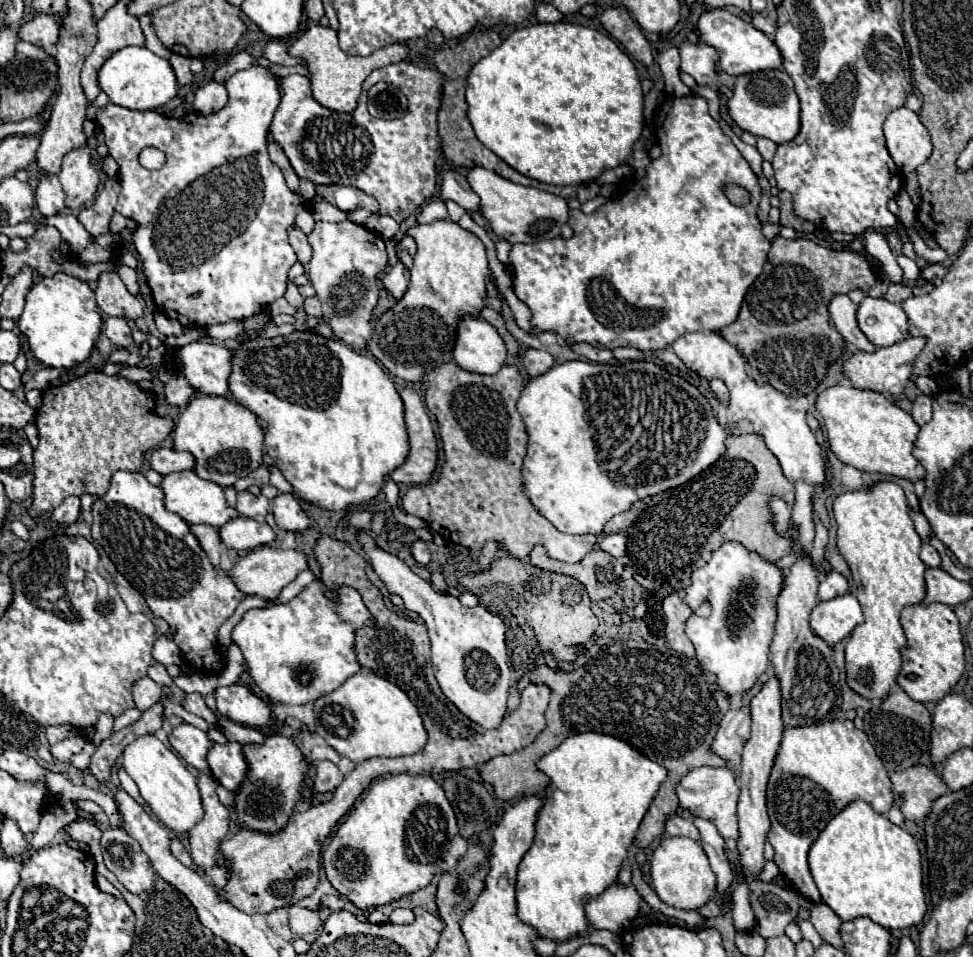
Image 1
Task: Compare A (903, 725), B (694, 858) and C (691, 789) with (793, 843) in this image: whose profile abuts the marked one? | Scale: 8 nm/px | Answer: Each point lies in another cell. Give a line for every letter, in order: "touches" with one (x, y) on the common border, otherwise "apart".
A: touches (875, 751)
B: apart
C: apart

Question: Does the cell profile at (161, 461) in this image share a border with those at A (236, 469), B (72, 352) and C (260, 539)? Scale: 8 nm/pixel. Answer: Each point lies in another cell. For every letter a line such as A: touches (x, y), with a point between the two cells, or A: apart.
A: touches (185, 451)
B: apart
C: apart

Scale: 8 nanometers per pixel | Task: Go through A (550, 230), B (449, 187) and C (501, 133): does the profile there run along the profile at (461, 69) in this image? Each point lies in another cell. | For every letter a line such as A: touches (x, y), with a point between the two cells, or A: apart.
A: touches (517, 182)
B: touches (454, 167)
C: touches (487, 146)

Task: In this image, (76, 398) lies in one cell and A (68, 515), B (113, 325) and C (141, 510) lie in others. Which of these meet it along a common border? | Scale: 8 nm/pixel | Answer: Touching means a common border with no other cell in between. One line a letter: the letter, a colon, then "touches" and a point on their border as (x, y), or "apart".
A: touches (63, 500)
B: apart
C: touches (111, 478)

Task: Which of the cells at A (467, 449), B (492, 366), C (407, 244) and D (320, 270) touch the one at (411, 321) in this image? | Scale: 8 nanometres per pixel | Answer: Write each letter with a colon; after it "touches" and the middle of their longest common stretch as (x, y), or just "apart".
A: touches (436, 366)
B: touches (456, 332)
C: touches (415, 250)
D: touches (369, 338)

